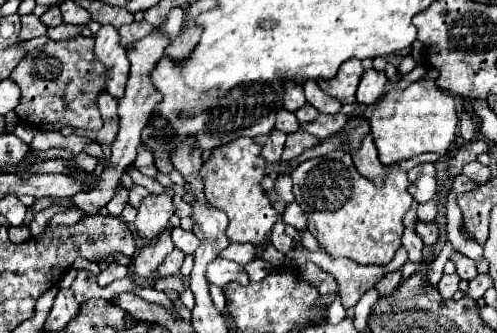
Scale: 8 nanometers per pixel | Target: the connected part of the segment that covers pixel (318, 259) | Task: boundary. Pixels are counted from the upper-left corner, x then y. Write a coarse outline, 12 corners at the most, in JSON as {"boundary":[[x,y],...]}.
{"boundary":[[296,247],[292,263],[316,263],[334,275],[344,309],[372,289],[384,267],[332,259],[322,251]]}

